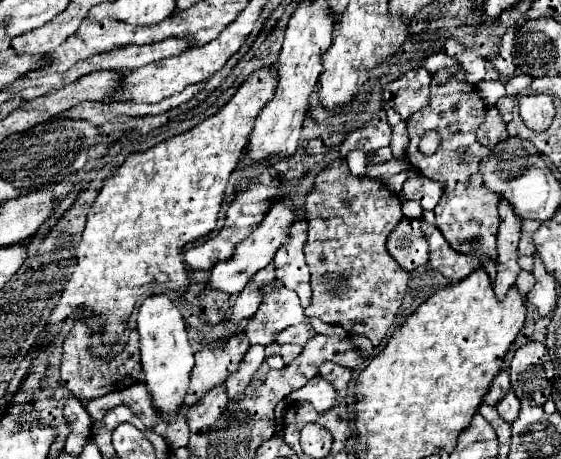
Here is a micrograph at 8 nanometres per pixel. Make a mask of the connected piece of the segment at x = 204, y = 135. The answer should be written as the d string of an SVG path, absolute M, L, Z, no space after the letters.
M273 68L257 70L215 116L143 154L131 154L125 164L105 180L87 214L87 224L75 250L75 270L47 318L45 334L37 340L43 354L51 342L57 340L61 324L79 306L103 316L103 344L111 346L119 342L137 300L145 296L153 284L175 292L189 288L191 282L181 252L185 244L209 236L215 230L227 180L237 168L241 152L247 148L255 118L273 98L275 86L277 72Z

